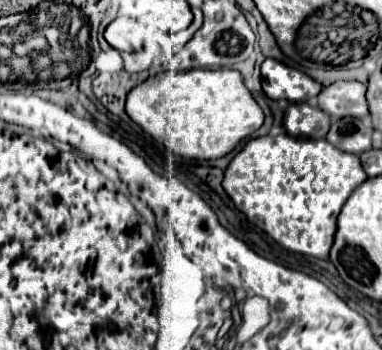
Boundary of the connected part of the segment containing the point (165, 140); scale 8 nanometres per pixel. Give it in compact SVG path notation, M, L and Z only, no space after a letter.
M235 69L159 73L129 91L125 109L167 151L189 159L219 159L263 125L263 111Z

